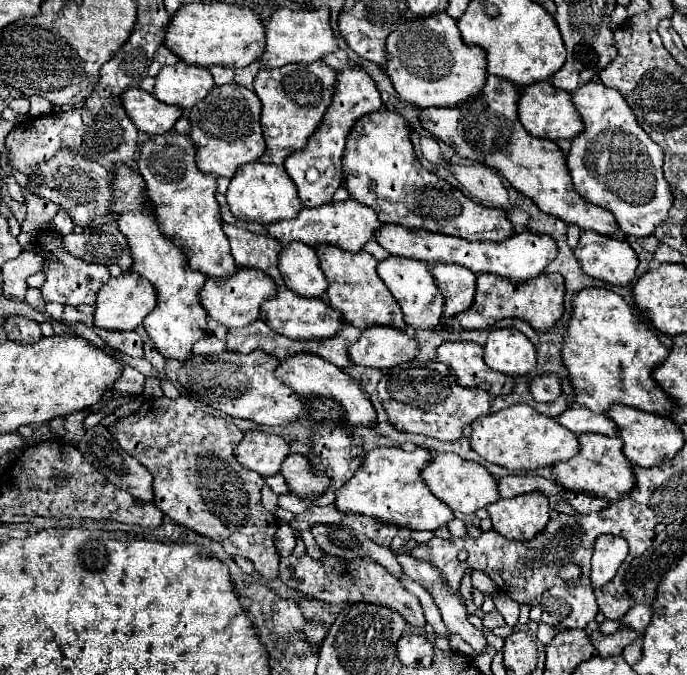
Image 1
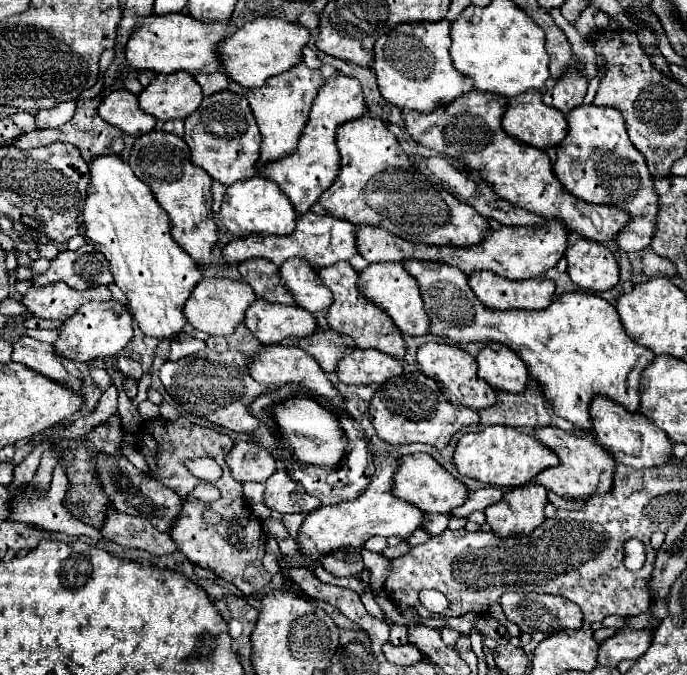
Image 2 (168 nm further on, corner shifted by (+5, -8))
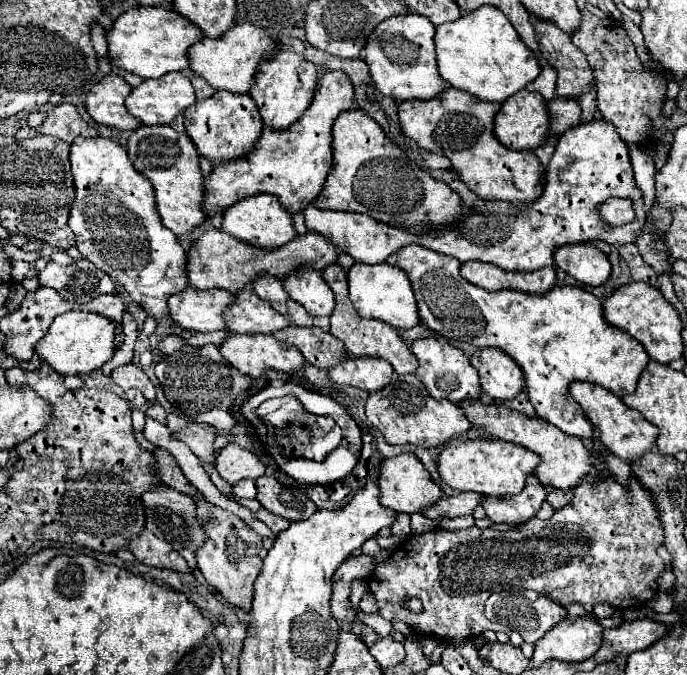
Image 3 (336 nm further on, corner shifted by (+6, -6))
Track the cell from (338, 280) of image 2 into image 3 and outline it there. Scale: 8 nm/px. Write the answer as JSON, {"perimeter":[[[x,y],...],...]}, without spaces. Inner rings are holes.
{"perimeter":[[[329,264],[321,274],[323,274],[325,282],[329,284],[329,288],[335,292],[335,302],[337,302],[337,306],[331,314],[331,330],[329,332],[345,344],[347,352],[351,356],[357,356],[357,358],[361,358],[361,356],[383,358],[393,366],[393,370],[397,374],[413,374],[417,370],[417,358],[411,354],[407,344],[399,338],[399,332],[385,322],[361,318],[357,314],[357,310],[353,308],[353,304],[349,300],[349,294],[347,294],[347,278],[345,278],[347,272],[339,264]]]}

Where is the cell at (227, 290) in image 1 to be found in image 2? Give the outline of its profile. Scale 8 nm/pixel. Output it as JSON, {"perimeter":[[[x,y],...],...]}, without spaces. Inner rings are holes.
{"perimeter":[[[202,278],[184,304],[186,320],[210,336],[230,336],[244,322],[246,308],[256,300],[254,290],[244,280],[234,278]]]}

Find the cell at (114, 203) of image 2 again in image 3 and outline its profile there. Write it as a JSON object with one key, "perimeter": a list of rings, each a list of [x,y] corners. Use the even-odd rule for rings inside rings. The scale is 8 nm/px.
{"perimeter":[[[77,138],[71,144],[69,162],[75,180],[75,202],[69,212],[69,228],[77,236],[79,252],[99,270],[109,274],[115,282],[119,282],[131,296],[131,300],[143,306],[149,316],[153,316],[155,320],[167,316],[167,298],[175,292],[185,290],[189,284],[189,280],[185,278],[187,256],[177,236],[163,226],[161,216],[157,214],[157,210],[153,210],[151,182],[143,174],[137,174],[137,170],[127,158],[125,148],[111,138]]]}

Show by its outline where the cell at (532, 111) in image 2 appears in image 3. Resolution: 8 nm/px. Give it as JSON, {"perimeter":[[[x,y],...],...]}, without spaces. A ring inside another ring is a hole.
{"perimeter":[[[521,90],[521,92],[513,94],[513,98],[507,98],[501,104],[501,110],[495,114],[493,126],[495,126],[493,134],[503,146],[507,146],[511,150],[535,150],[537,146],[547,142],[547,132],[549,132],[547,102],[537,92]]]}

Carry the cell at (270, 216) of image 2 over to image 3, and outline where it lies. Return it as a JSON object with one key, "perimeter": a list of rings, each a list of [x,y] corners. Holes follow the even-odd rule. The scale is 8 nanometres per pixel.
{"perimeter":[[[257,194],[253,198],[243,198],[241,202],[235,202],[223,214],[223,230],[235,236],[237,240],[261,250],[281,248],[297,236],[291,214],[287,210],[281,210],[281,204],[271,194]]]}

